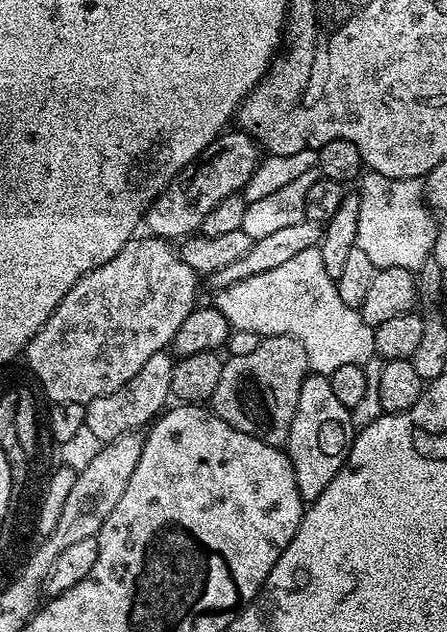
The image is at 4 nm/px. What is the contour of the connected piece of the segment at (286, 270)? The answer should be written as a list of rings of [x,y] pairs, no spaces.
[[[316,248],[295,255],[279,267],[271,271],[263,271],[263,275],[251,275],[251,279],[243,279],[231,287],[220,290],[216,294],[215,307],[227,319],[230,330],[251,331],[261,338],[290,337],[303,343],[303,351],[307,351],[309,368],[314,374],[328,375],[338,367],[348,365],[366,365],[375,356],[374,326],[363,323],[360,309],[347,307],[343,299],[339,299],[339,291],[334,278],[327,275],[323,268],[323,255]]]

